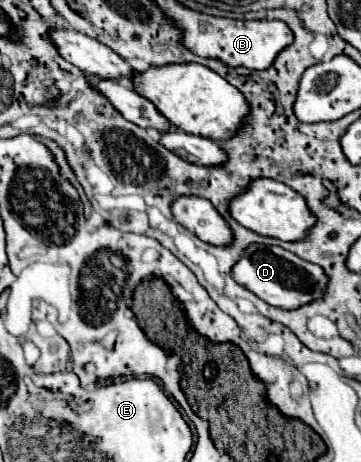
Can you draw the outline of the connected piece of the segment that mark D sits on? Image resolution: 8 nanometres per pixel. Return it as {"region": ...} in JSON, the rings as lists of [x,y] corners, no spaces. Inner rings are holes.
{"region":[[[251,244],[249,248],[245,248],[237,264],[231,268],[231,276],[237,284],[251,290],[261,300],[283,310],[299,308],[323,296],[327,284],[327,276],[317,264],[301,260],[297,254],[283,250],[281,246],[265,246],[265,244]]]}

